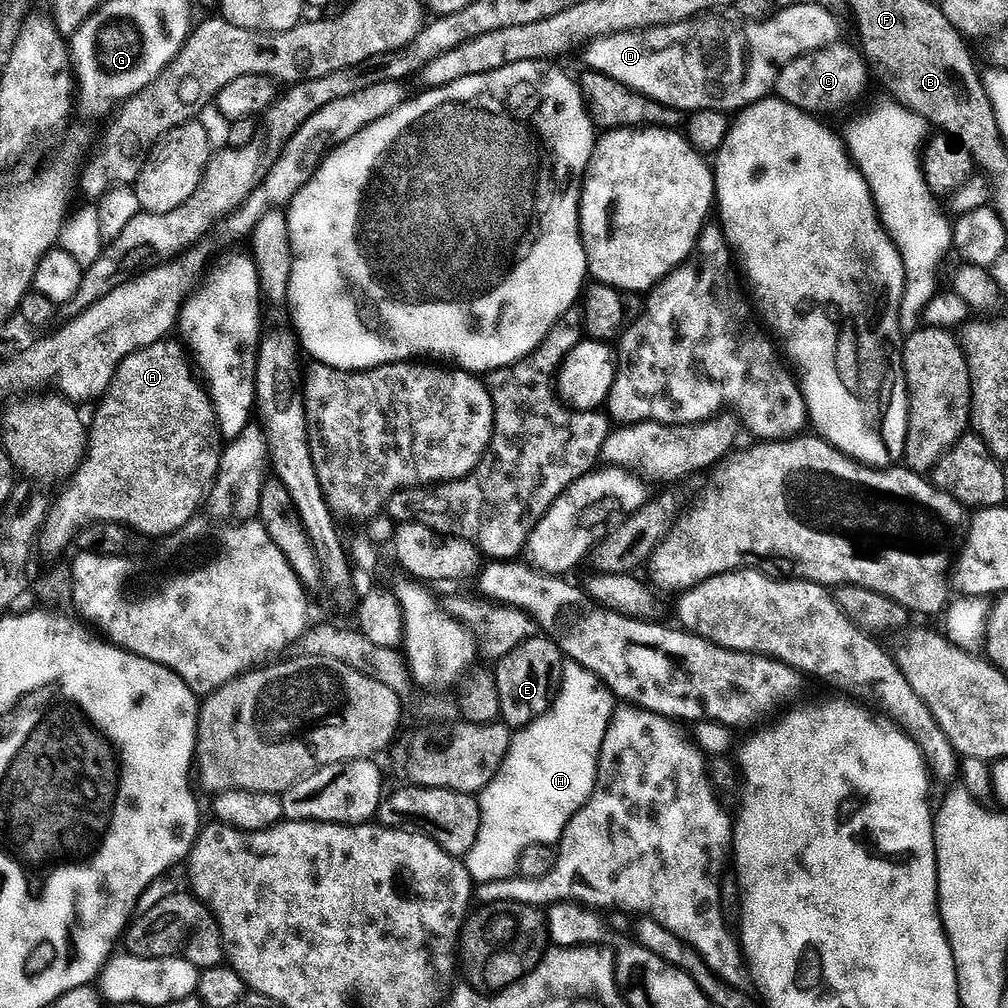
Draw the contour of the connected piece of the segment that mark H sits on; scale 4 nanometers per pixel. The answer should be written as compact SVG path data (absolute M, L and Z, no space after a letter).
M573 662L565 667L562 687L550 711L513 735L512 748L504 759L500 773L479 793L482 822L478 838L466 857L468 872L477 885L511 877L517 871L515 868L520 855L527 848L532 848L535 844L556 846L565 839L577 812L592 799L598 787L604 739L617 708L616 696L605 687L596 673L589 672L583 665Z

